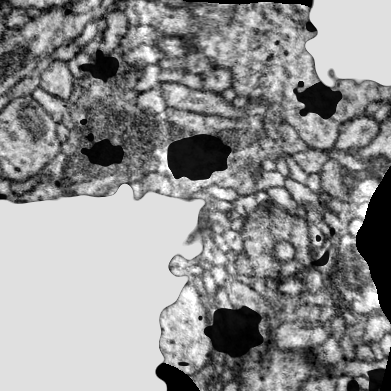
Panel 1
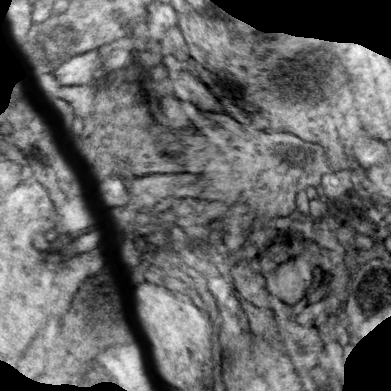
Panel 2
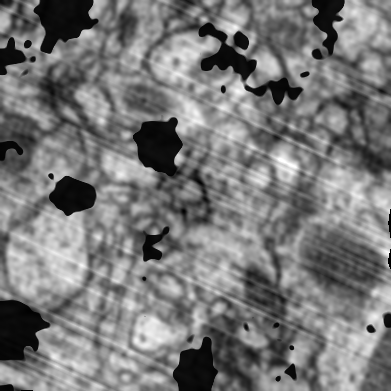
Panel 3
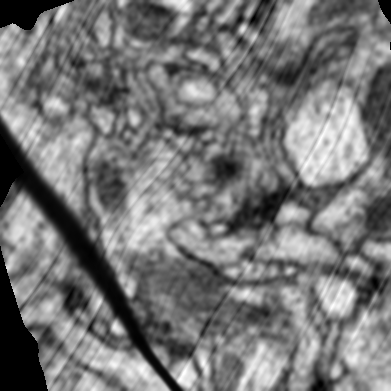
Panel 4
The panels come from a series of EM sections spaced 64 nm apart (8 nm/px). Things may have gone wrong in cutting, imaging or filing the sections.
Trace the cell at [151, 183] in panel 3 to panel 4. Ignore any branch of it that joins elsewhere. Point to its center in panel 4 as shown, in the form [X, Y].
[290, 243]

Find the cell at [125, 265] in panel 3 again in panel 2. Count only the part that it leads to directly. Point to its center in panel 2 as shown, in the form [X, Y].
[219, 288]

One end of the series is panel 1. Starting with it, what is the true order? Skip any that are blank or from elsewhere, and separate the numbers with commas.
1, 4, 2, 3

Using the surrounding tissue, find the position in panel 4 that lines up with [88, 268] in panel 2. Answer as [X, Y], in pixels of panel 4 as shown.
[371, 244]

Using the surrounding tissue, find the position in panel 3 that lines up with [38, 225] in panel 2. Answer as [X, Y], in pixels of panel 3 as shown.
[68, 65]

